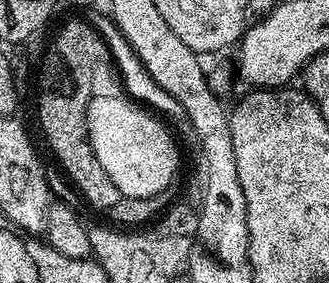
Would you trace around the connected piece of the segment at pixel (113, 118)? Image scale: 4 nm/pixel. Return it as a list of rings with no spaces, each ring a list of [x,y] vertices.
[[[133,98],[127,103],[122,103],[122,99],[101,99],[94,106],[87,106],[86,128],[96,158],[125,198],[152,197],[175,182],[178,147],[169,129],[156,116],[137,107]]]

